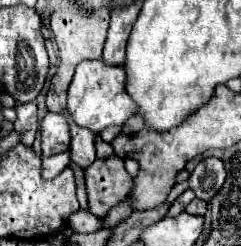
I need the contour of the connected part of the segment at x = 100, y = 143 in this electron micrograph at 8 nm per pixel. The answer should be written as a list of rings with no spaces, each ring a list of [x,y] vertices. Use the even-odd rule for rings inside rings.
[[[98,134],[95,139],[96,157],[99,159],[105,159],[115,154],[112,146],[104,142]]]

